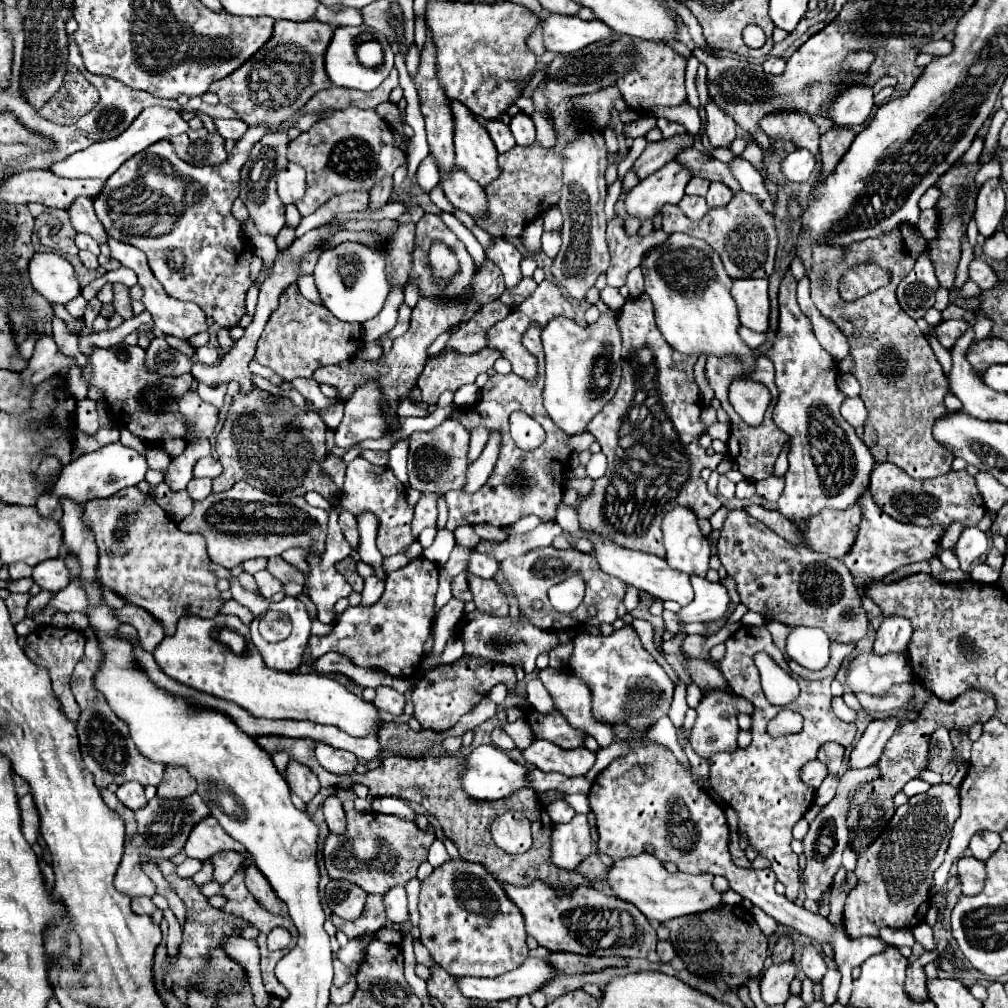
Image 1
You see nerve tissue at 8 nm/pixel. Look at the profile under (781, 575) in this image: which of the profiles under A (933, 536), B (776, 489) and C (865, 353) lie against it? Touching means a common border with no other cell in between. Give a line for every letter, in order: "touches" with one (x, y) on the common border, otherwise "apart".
A: touches (851, 577)
B: apart
C: apart

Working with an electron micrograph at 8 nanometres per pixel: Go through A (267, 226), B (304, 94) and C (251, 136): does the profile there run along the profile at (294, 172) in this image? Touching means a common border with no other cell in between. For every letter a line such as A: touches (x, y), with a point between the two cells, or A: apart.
A: touches (276, 185)
B: apart
C: apart

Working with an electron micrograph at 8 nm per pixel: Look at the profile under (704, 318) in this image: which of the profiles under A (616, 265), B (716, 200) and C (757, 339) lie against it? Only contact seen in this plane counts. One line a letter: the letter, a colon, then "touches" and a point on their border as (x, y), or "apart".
A: touches (652, 249)
B: apart
C: touches (743, 339)

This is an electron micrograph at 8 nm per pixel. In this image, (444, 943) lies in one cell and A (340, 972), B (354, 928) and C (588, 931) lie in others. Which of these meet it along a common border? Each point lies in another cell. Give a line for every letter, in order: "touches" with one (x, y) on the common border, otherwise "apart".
A: apart
B: apart
C: touches (516, 908)

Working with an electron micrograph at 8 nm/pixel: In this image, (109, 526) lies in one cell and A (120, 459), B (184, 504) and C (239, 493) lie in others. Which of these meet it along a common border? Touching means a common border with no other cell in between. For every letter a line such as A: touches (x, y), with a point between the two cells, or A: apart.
A: touches (110, 495)
B: touches (161, 508)
C: touches (197, 533)

